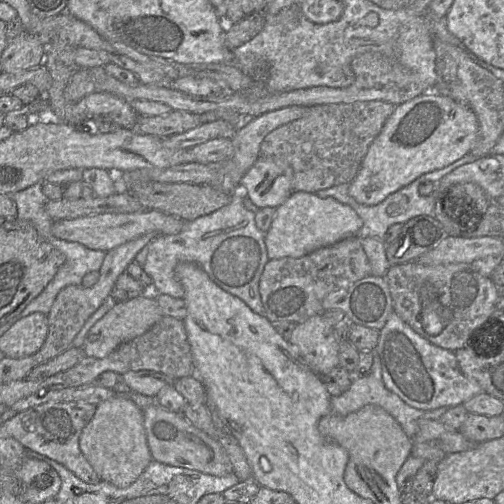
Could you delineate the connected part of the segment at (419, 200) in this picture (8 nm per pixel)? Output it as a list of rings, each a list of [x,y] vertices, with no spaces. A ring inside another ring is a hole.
[[[468,153],[448,166],[445,166],[441,169],[437,169],[419,176],[410,184],[402,187],[398,191],[387,196],[382,202],[372,206],[360,204],[349,195],[350,183],[340,184],[337,186],[333,186],[331,188],[319,190],[315,194],[321,198],[332,197],[337,201],[350,206],[358,214],[358,216],[363,221],[363,225],[361,229],[358,231],[356,237],[358,237],[359,239],[367,238],[367,237],[375,238],[384,243],[384,235],[387,229],[391,225],[396,223],[405,224],[411,218],[421,215],[433,216],[435,203],[436,203],[437,186],[435,191],[431,195],[422,196],[419,194],[418,191],[418,187],[421,183],[428,180],[437,184],[445,175],[451,173],[453,170],[457,169],[458,167],[468,164],[470,162],[474,162],[477,159],[478,159],[477,157],[475,157],[471,153]]]

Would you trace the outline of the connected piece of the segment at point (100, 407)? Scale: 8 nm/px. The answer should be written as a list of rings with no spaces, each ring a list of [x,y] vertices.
[[[114,397],[97,405],[95,414],[79,439],[80,450],[102,481],[126,488],[136,481],[152,460],[148,447],[143,410],[128,397]]]

